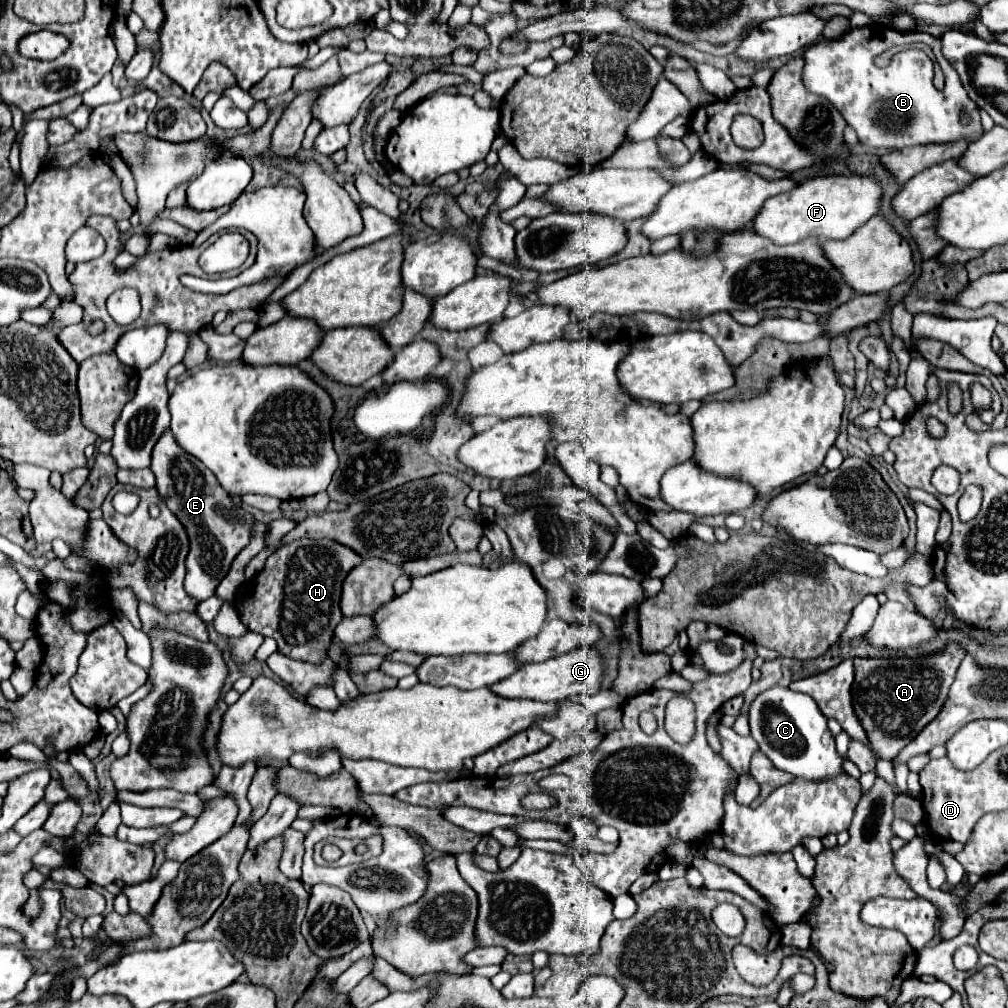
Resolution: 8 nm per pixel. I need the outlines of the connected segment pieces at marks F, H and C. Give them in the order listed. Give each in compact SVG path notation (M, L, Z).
M823 175L797 185L791 191L769 197L753 217L751 229L767 235L775 245L793 245L801 239L845 239L867 219L877 215L881 187L873 175Z
M297 539L281 545L261 571L239 587L235 597L239 619L249 631L273 637L287 657L321 663L327 657L333 631L343 619L339 607L343 579L359 563L361 557L353 549L329 539Z
M771 687L751 701L747 715L751 737L775 767L805 779L827 779L843 771L843 757L835 751L835 739L827 727L827 719L809 695L789 687Z

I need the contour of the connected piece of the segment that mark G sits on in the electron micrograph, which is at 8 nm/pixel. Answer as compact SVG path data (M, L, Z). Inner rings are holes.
M579 647L565 655L547 659L543 663L521 665L513 675L501 679L499 683L493 683L489 689L495 695L505 699L531 699L531 701L551 703L551 701L561 701L579 693L595 695L599 691L601 677L603 677L603 665L601 665L599 653L593 647Z

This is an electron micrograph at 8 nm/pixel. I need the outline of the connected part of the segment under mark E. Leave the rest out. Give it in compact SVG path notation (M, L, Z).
M165 431L157 441L151 459L151 471L157 479L157 491L169 511L181 521L189 535L189 555L185 561L185 591L199 603L215 593L219 581L227 575L231 561L237 553L249 545L253 523L257 519L243 507L237 507L231 495L221 487L217 477L193 455L185 453L173 439L171 431Z

